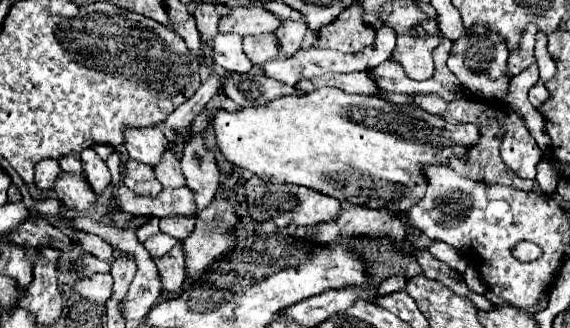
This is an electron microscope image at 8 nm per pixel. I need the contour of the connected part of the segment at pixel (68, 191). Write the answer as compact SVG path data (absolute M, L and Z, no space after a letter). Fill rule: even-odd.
M66 173L58 175L58 183L54 183L54 193L68 209L74 211L88 211L96 205L96 195L86 183L82 173Z

